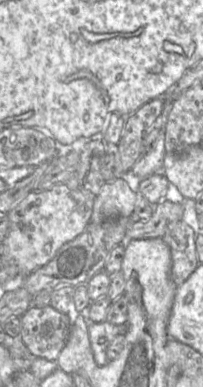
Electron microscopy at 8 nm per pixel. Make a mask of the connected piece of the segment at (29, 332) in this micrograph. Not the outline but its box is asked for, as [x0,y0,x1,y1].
[20,305,71,362]

